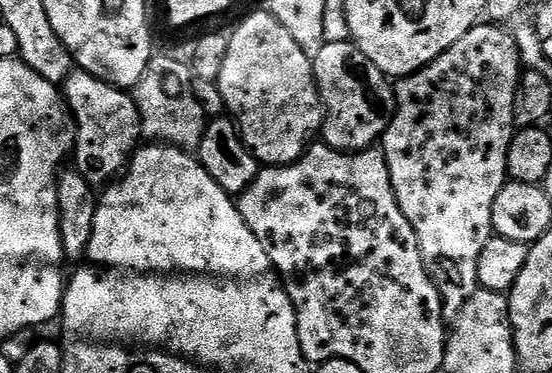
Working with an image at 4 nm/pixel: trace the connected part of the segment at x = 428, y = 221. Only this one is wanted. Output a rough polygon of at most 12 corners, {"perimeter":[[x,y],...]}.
{"perimeter":[[478,22],[396,81],[379,141],[457,319],[507,182],[523,65]]}

